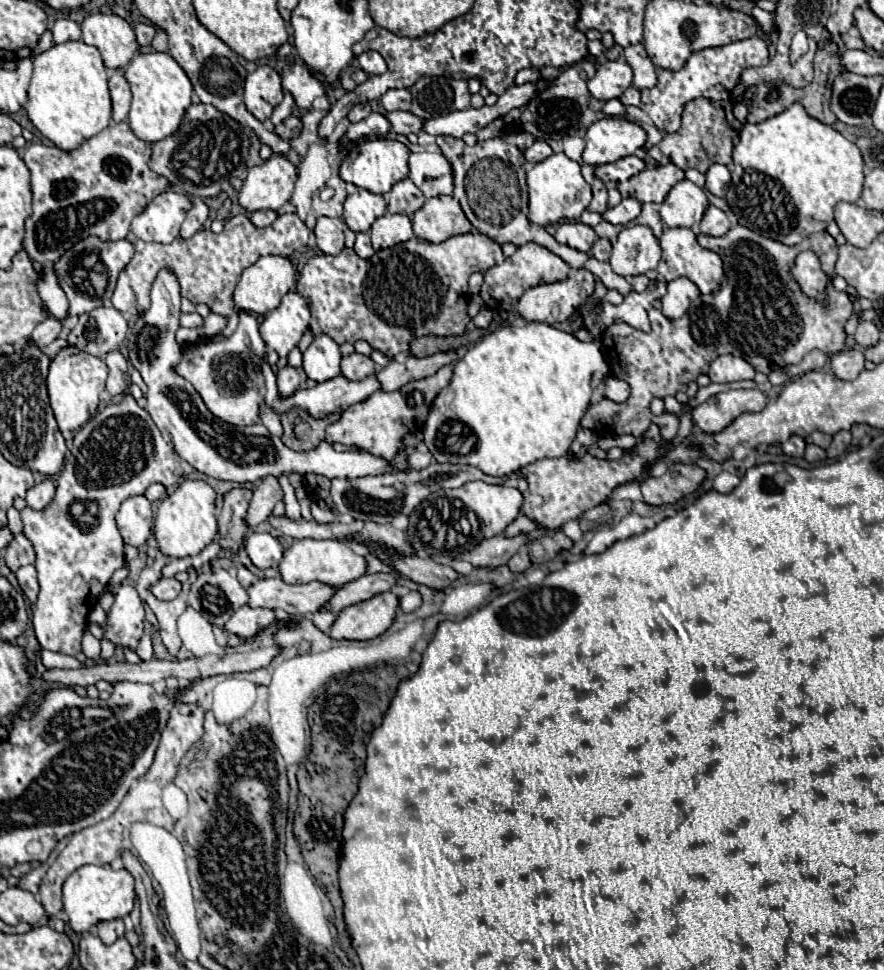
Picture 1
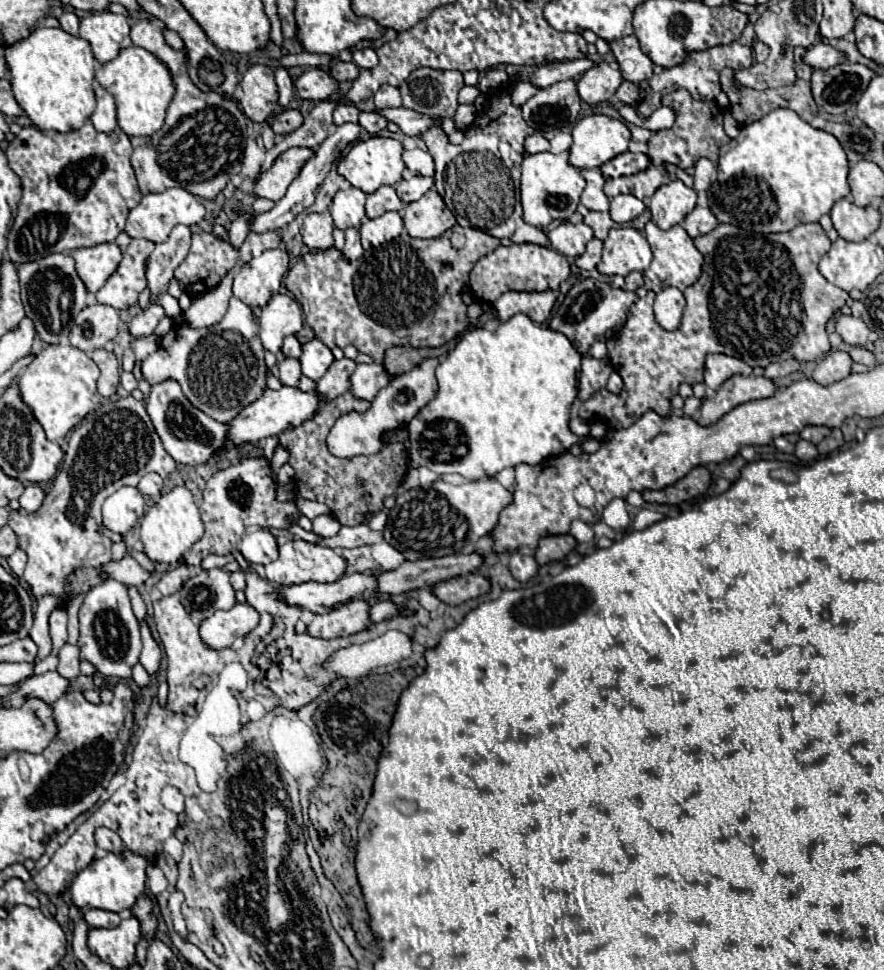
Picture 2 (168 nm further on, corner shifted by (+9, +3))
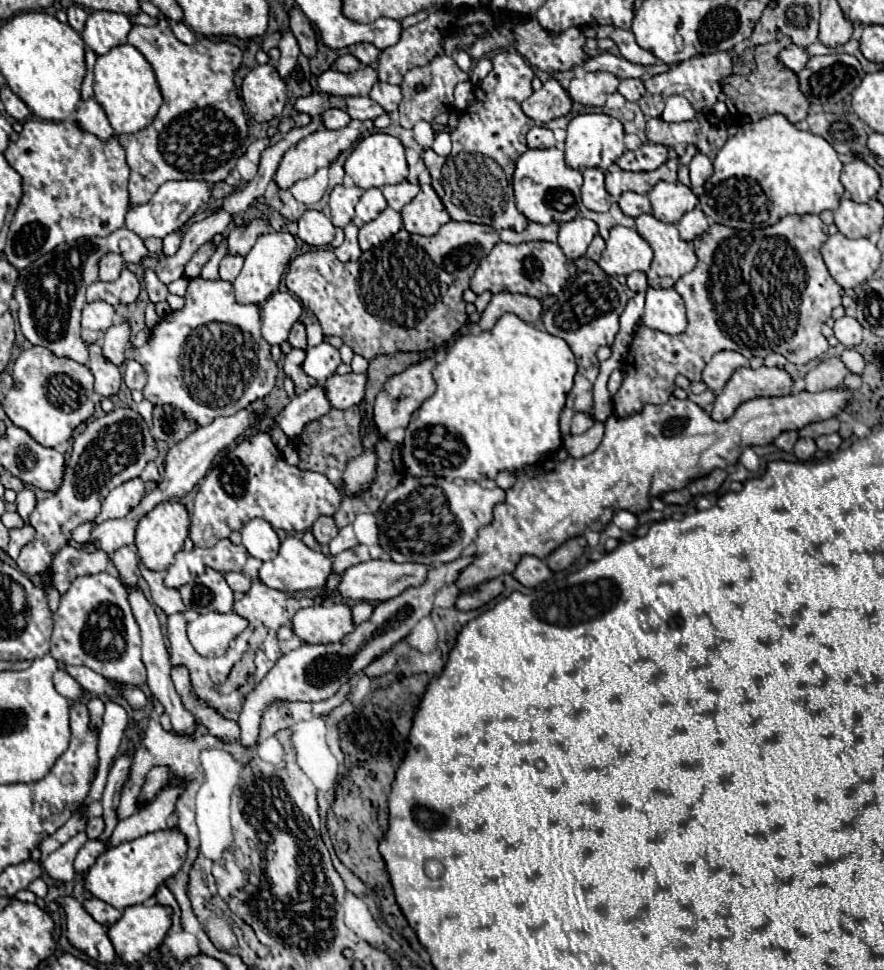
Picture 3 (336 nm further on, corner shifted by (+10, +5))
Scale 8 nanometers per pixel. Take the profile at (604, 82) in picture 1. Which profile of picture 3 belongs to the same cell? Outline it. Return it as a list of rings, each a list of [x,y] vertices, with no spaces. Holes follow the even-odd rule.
[[[587,73],[585,77],[575,77],[569,85],[569,97],[581,105],[597,105],[603,107],[607,95],[615,93],[619,79],[609,73]]]

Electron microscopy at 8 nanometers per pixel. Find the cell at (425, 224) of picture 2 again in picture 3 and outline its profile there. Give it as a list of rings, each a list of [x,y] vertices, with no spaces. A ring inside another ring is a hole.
[[[431,185],[421,187],[417,197],[403,207],[401,217],[403,227],[409,233],[419,235],[435,235],[445,223],[451,221],[449,213],[445,211],[445,205],[441,203]]]

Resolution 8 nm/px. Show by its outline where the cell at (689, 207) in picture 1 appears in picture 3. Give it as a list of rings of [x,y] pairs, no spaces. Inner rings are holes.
[[[659,181],[647,193],[647,197],[653,205],[653,215],[663,223],[673,223],[673,225],[697,205],[697,197],[689,187],[667,181]]]

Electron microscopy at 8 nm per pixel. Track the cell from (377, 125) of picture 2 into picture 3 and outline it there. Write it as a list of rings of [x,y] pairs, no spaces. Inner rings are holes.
[[[351,121],[347,127],[343,129],[337,129],[337,131],[329,131],[329,129],[317,129],[315,133],[311,133],[309,137],[301,139],[297,145],[293,145],[291,149],[287,149],[287,153],[283,155],[281,163],[279,163],[279,169],[277,169],[277,175],[275,175],[275,183],[277,187],[281,189],[289,189],[295,181],[299,179],[305,179],[305,177],[311,177],[317,169],[321,167],[329,167],[337,157],[339,153],[343,153],[345,149],[349,149],[355,139],[359,139],[363,135],[363,121]]]

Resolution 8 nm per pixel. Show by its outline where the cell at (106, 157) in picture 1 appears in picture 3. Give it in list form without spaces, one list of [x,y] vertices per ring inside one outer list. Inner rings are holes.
[[[29,119],[25,121],[19,139],[13,141],[5,151],[5,159],[23,177],[23,197],[11,221],[7,245],[3,249],[13,267],[25,269],[29,263],[53,251],[61,243],[71,243],[79,237],[107,237],[123,227],[129,211],[129,165],[125,161],[125,151],[115,137],[103,143],[95,135],[85,133],[73,119],[59,123]]]

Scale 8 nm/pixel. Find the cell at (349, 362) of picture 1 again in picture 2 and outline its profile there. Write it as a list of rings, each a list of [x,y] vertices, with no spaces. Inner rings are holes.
[[[340,359],[340,361],[334,361],[330,365],[330,369],[326,371],[326,375],[318,381],[318,387],[316,391],[320,393],[320,397],[324,401],[330,401],[342,393],[346,393],[350,389],[350,375],[354,373],[356,369],[356,361],[352,359]]]

